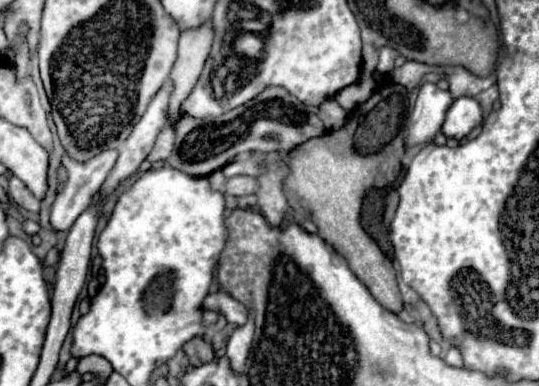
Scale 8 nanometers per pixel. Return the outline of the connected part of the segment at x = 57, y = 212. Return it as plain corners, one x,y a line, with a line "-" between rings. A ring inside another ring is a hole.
118,150
100,152
98,156
94,156
94,158
88,160
88,162
74,162
74,160
70,160
68,156
62,160
62,164
64,164
66,170
68,170
68,182
66,182
64,190
56,196
54,206
52,206
52,214
50,214
50,224
52,224
52,228
54,228
56,232
66,232
66,230
76,222
76,218
90,206
94,194
100,190
100,186
104,184
104,180
106,180
108,174
112,172
116,160
118,160

